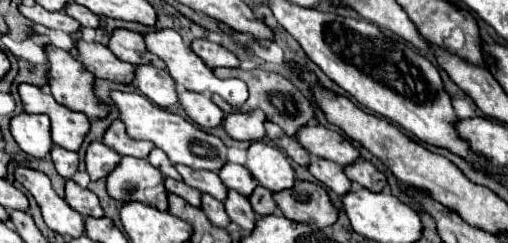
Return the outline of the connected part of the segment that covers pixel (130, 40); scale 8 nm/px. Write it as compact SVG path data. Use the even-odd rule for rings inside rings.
M114 30L108 48L120 60L126 60L126 62L130 62L134 66L152 64L152 66L158 66L158 68L166 68L164 62L158 56L154 56L152 52L146 50L146 44L144 44L142 36L136 34L136 32L130 32L130 30Z

